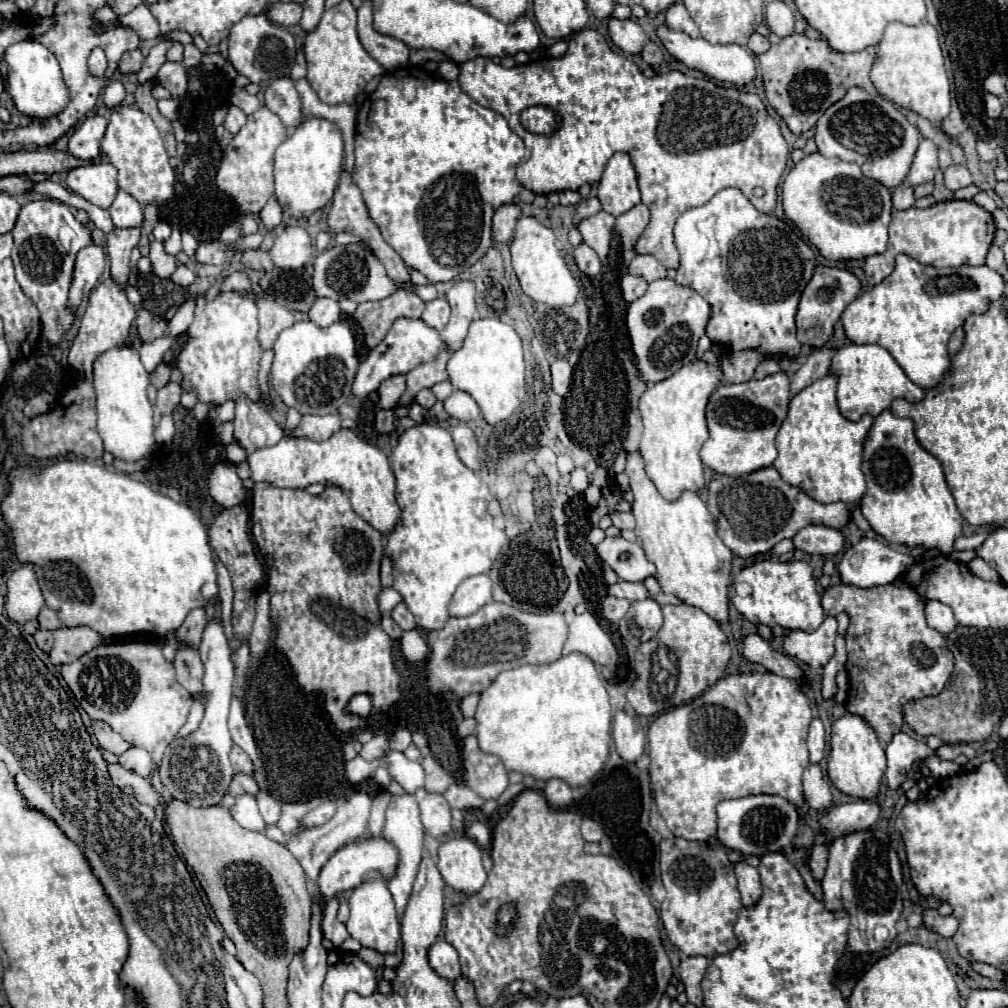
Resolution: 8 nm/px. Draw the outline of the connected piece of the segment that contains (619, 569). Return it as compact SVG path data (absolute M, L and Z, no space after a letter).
M605 537L595 549L601 561L623 581L645 581L649 575L655 575L655 567L645 559L639 543L631 543L623 537Z

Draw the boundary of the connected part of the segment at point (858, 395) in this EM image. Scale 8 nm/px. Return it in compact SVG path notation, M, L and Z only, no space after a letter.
M843 345L833 355L833 367L829 369L837 375L837 405L845 419L859 421L865 413L877 417L881 411L889 409L891 401L903 397L911 403L923 399L923 389L917 387L893 359L893 355L881 345Z

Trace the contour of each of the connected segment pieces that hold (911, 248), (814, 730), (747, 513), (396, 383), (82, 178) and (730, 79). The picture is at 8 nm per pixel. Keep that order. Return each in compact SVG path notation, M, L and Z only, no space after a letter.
M943 201L927 209L893 211L889 229L889 247L881 255L865 259L865 277L869 283L881 283L895 267L895 257L907 253L923 265L933 267L961 267L961 265L983 265L987 249L995 235L995 221L989 211L973 201Z
M813 719L811 721L807 747L809 747L809 761L811 763L819 763L823 759L823 749L825 749L825 731L823 731L821 719Z
M773 467L743 477L715 475L709 483L709 511L717 521L723 543L739 557L769 553L781 539L791 539L805 525L827 525L843 529L849 523L849 509L843 503L821 505L801 489L785 483Z
M393 375L387 381L383 381L379 387L379 407L395 409L401 395L405 393L405 389L407 389L407 383L405 383L403 375Z
M93 163L67 173L67 187L97 207L109 209L117 195L117 169L109 163Z
M661 25L657 31L659 31L659 37L661 37L665 49L675 59L679 59L683 65L687 65L691 69L697 69L697 71L705 73L711 79L725 81L725 83L733 83L733 85L743 87L743 85L751 83L757 77L757 63L755 63L753 53L747 47L741 47L741 45L711 45L703 37L693 39L693 37L681 33L681 31L669 29L667 25Z

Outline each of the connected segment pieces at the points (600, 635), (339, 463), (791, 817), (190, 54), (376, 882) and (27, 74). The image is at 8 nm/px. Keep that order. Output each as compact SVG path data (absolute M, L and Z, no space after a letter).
M589 611L575 615L575 619L569 623L569 637L563 653L567 655L573 651L587 655L597 665L615 665L619 659L611 637L601 629Z
M341 429L331 439L321 443L309 439L283 437L273 447L253 451L247 457L247 463L251 467L251 479L255 483L261 481L271 483L275 487L301 487L301 489L313 483L327 483L341 487L349 495L353 509L383 535L389 535L401 519L401 507L395 501L395 475L391 471L389 459L381 449L359 439L349 429Z
M751 795L741 799L723 801L717 805L717 839L727 847L741 851L743 855L763 857L765 853L775 853L791 847L793 837L799 829L799 813L795 805L779 795Z
M191 43L191 45L185 45L185 57L183 57L183 65L185 67L195 67L195 65L199 65L199 61L201 61L201 51Z
M371 877L371 879L363 881L359 887L355 887L349 897L349 909L351 909L351 915L347 921L347 929L353 939L357 939L363 947L377 947L377 951L381 955L395 953L397 943L401 939L401 925L397 921L393 895L387 889L385 879Z
M27 39L21 43L9 45L5 49L3 57L9 67L7 91L21 115L27 115L33 119L49 119L49 117L55 117L61 111L65 111L65 107L69 103L69 89L65 87L65 81L63 81L55 55L47 47L43 47L41 43L37 43L33 39Z

